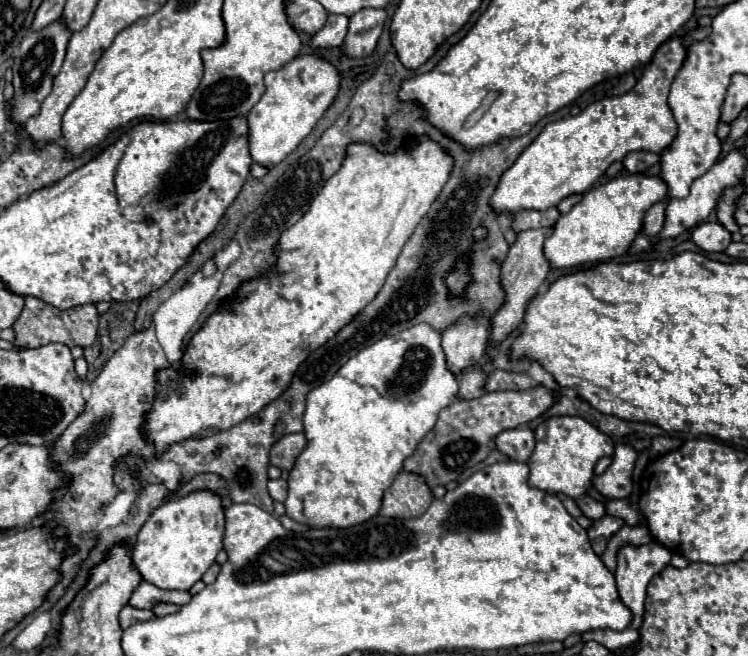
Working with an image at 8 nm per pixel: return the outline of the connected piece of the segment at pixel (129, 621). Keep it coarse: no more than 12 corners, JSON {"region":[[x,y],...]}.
{"region":[[124,606],[120,626],[128,628],[136,622],[154,618],[152,610]]}

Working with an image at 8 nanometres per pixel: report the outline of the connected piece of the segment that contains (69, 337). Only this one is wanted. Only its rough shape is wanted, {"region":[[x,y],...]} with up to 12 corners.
{"region":[[28,296],[14,326],[18,350],[50,342],[88,348],[92,304],[60,310]]}

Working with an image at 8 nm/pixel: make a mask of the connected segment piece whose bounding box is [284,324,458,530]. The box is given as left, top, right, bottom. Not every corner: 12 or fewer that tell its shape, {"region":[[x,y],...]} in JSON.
{"region":[[416,324],[306,397],[286,516],[376,516],[458,396]]}

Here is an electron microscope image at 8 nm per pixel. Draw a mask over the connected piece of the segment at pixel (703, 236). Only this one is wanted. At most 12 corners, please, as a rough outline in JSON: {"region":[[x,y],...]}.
{"region":[[704,222],[692,240],[704,252],[724,252],[732,242],[720,222]]}

